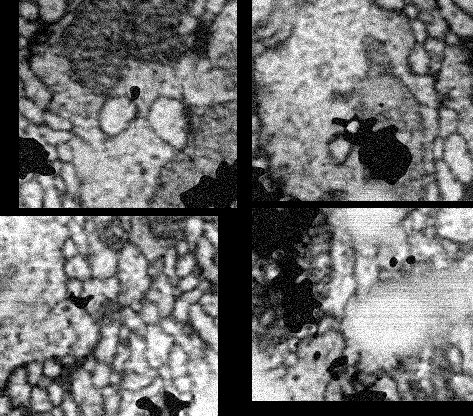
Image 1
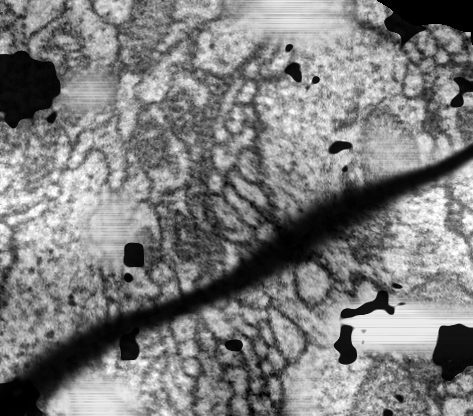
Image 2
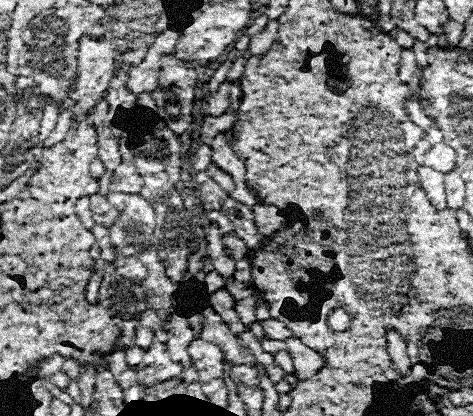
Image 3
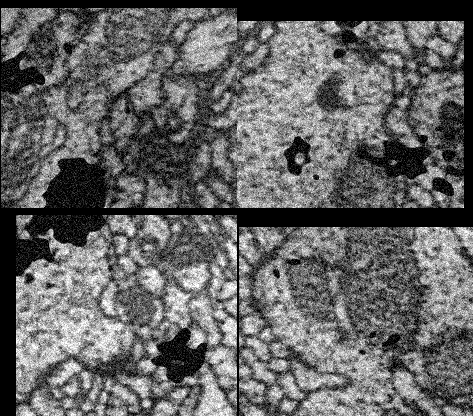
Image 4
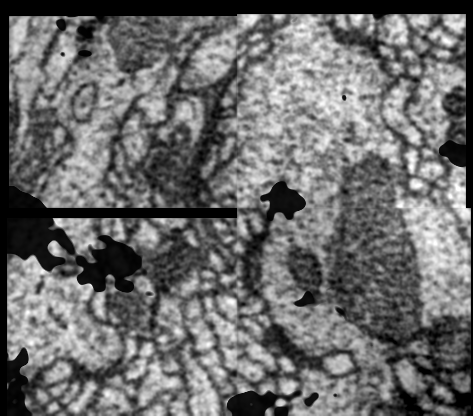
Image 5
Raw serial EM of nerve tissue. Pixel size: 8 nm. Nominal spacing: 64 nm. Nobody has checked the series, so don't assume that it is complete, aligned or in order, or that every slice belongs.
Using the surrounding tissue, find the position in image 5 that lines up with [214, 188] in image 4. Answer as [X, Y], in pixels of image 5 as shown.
[222, 196]

